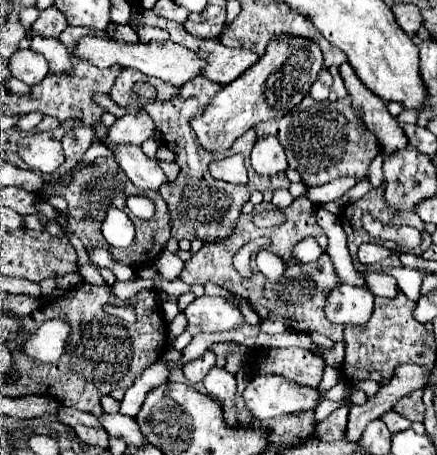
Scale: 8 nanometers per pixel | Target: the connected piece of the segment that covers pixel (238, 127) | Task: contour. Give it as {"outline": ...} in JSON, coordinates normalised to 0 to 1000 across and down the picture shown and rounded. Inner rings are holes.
{"outline":[[[682,79],[622,84],[609,101],[609,119],[535,180],[508,189],[503,202],[494,202],[494,211],[471,229],[471,242],[435,264],[435,277],[476,334],[513,334],[545,299],[590,268],[641,259],[650,246],[664,246],[664,237],[686,229],[709,189],[723,180],[737,145],[737,114],[723,92]]]}

